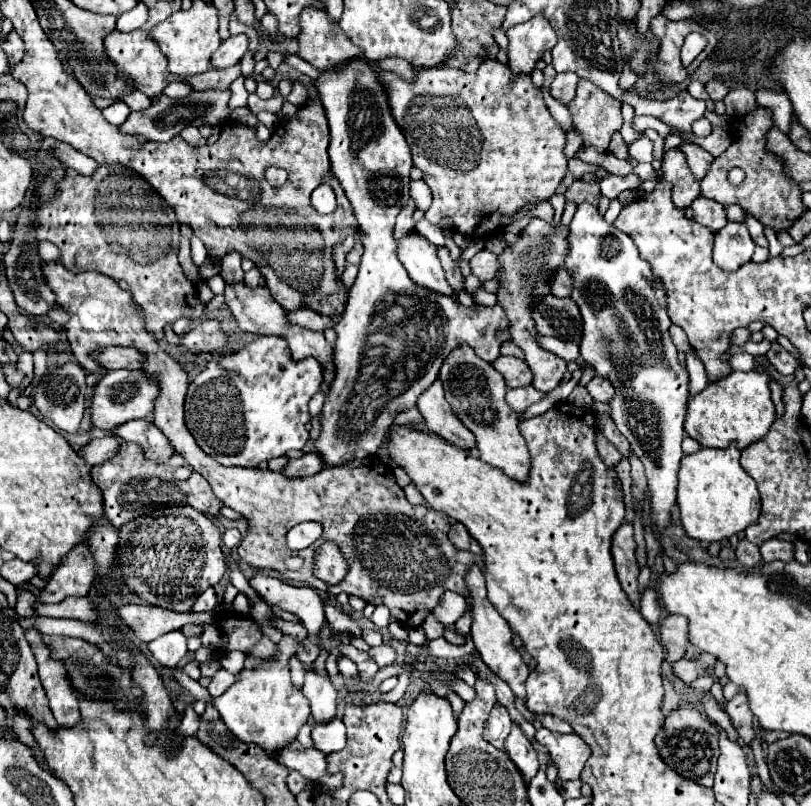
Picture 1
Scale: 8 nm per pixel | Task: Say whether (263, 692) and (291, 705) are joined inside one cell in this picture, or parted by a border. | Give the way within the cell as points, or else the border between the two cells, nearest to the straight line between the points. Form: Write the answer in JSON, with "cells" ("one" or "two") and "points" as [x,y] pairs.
{"cells":"one","points":[[272,706]]}

